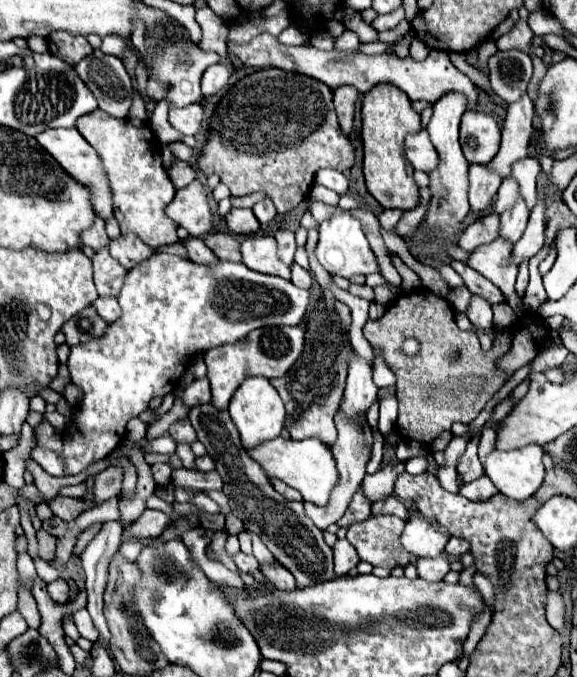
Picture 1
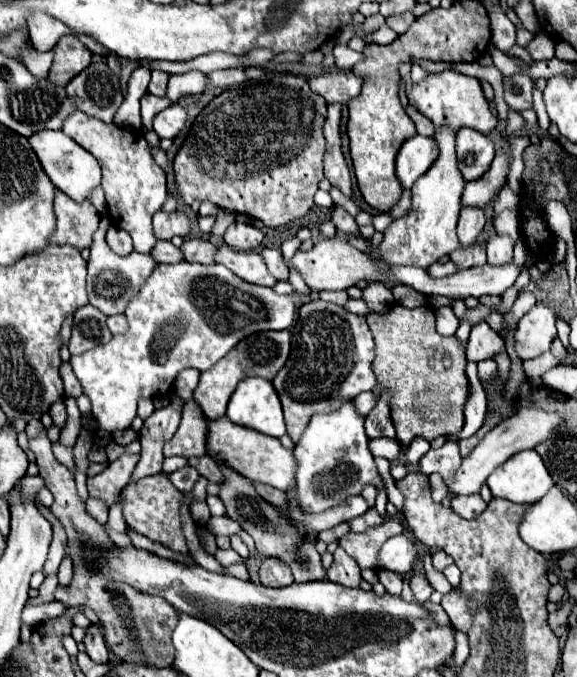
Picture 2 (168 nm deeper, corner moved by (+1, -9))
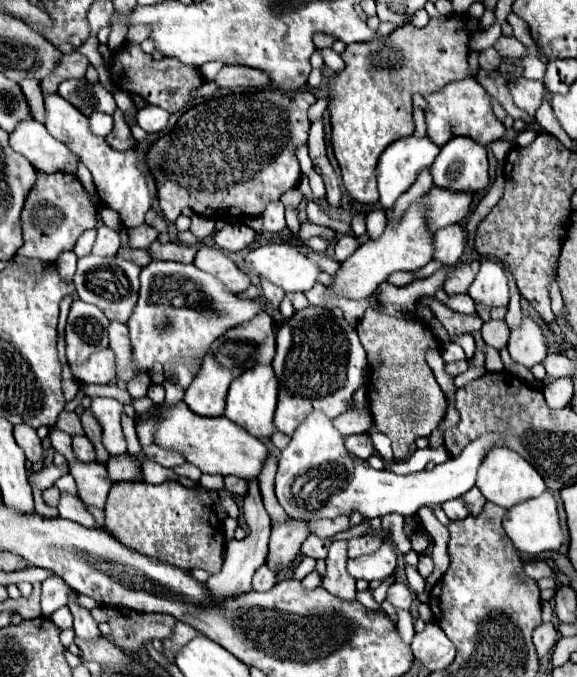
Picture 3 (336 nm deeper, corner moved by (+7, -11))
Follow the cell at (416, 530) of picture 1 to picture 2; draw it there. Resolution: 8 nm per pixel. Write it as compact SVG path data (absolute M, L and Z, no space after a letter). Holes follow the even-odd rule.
M396 535L390 537L382 549L380 549L380 567L394 571L394 573L410 573L416 559L420 557L420 549L418 543L412 541L406 535Z

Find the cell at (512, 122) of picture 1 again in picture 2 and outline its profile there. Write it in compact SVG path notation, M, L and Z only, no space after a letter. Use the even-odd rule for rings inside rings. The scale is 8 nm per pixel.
M500 151L494 157L492 167L480 179L466 183L462 205L486 207L494 197L498 197L508 177L508 163L510 163L510 157L504 151Z

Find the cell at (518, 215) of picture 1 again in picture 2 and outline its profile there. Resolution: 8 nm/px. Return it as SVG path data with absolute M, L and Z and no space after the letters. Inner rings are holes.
M494 235L488 239L488 263L492 265L504 265L504 261L512 261L514 251L514 239L508 235Z

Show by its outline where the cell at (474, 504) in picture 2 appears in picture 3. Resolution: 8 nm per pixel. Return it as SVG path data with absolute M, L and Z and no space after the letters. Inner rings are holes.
M452 499L452 501L446 501L442 503L442 509L444 513L448 515L450 521L458 521L458 519L466 519L470 515L470 511L466 509L464 501L462 499Z

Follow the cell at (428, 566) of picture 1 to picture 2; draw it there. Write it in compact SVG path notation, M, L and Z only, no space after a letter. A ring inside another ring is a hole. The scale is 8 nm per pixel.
M414 573L414 575L410 577L410 587L412 587L412 591L414 591L414 599L420 601L420 603L428 601L430 595L434 593L432 585L428 583L426 575L422 575L422 573Z

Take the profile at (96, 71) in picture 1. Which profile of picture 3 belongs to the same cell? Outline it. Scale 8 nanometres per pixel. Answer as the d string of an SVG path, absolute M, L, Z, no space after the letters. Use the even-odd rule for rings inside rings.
M84 77L82 79L68 79L68 81L60 83L58 93L64 99L68 99L86 117L92 111L102 111L102 113L108 113L108 115L112 115L116 111L114 97L100 83L92 85Z

